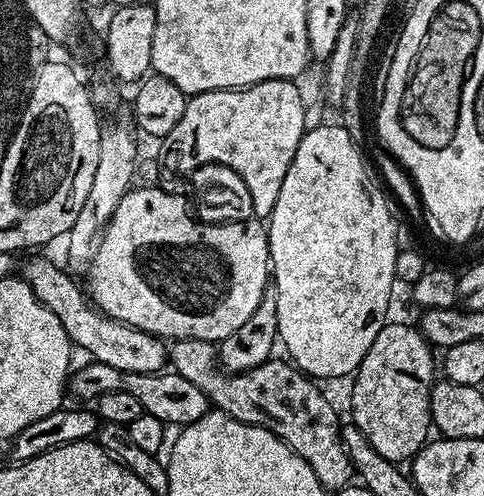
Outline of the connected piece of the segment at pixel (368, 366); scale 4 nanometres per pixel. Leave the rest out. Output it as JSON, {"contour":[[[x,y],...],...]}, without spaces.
{"contour":[[[388,322],[353,374],[351,416],[355,420],[352,421],[381,458],[410,461],[432,435],[431,386],[437,379],[437,360],[431,357],[431,352],[432,345],[418,327]]]}

